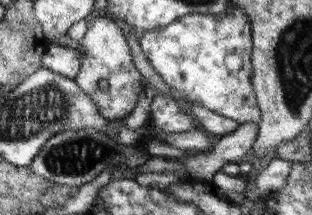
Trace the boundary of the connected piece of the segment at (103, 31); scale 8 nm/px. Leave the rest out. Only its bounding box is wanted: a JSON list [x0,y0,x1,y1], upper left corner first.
[75,16,146,121]

